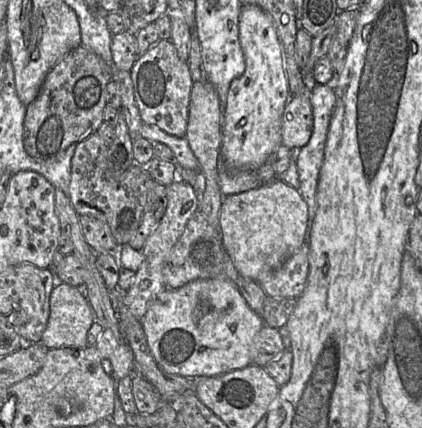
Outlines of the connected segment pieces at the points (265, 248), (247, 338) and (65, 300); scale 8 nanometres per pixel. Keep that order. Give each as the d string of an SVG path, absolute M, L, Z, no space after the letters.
M281 179L224 196L220 209L222 244L240 275L259 282L280 268L305 243L308 206L299 189Z
M217 277L212 279L193 280L180 288L168 288L157 295L150 303L147 312L142 320L142 326L146 334L148 346L157 361L157 363L168 373L177 374L186 378L195 378L200 376L219 376L228 372L243 369L252 364L252 344L254 337L265 325L262 317L253 311L241 295L235 282L226 277Z
M56 278L56 284L50 294L49 302L49 318L40 343L47 349L63 347L85 348L88 346L88 331L96 318L84 290L81 287L60 282Z

